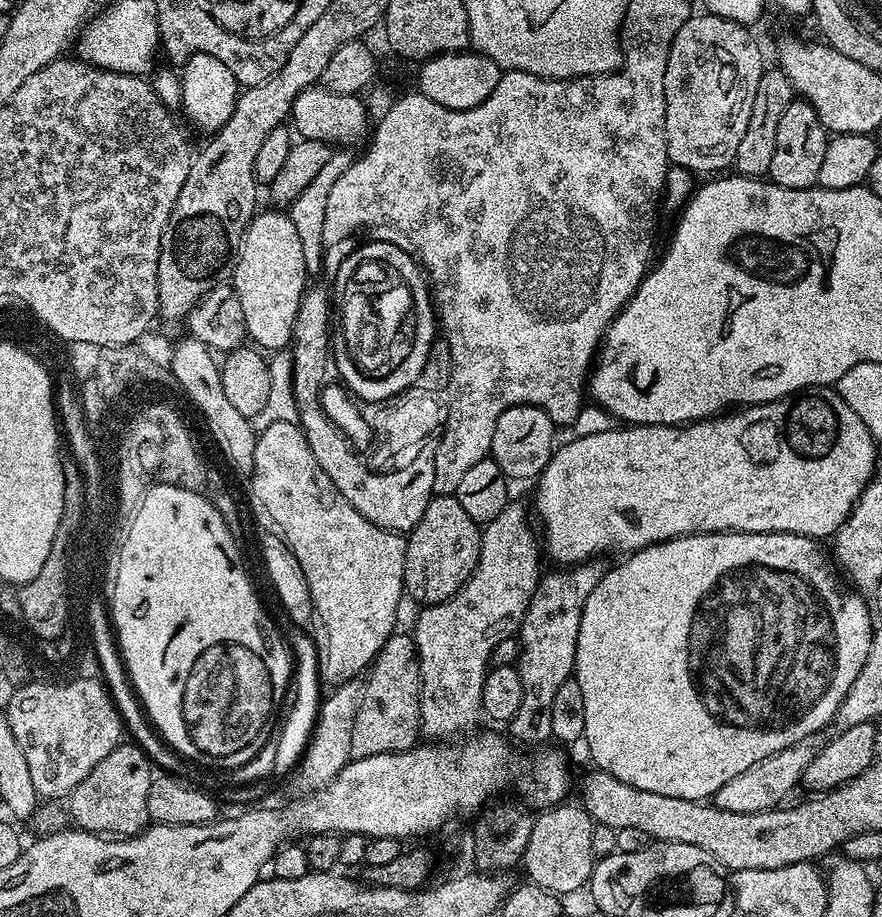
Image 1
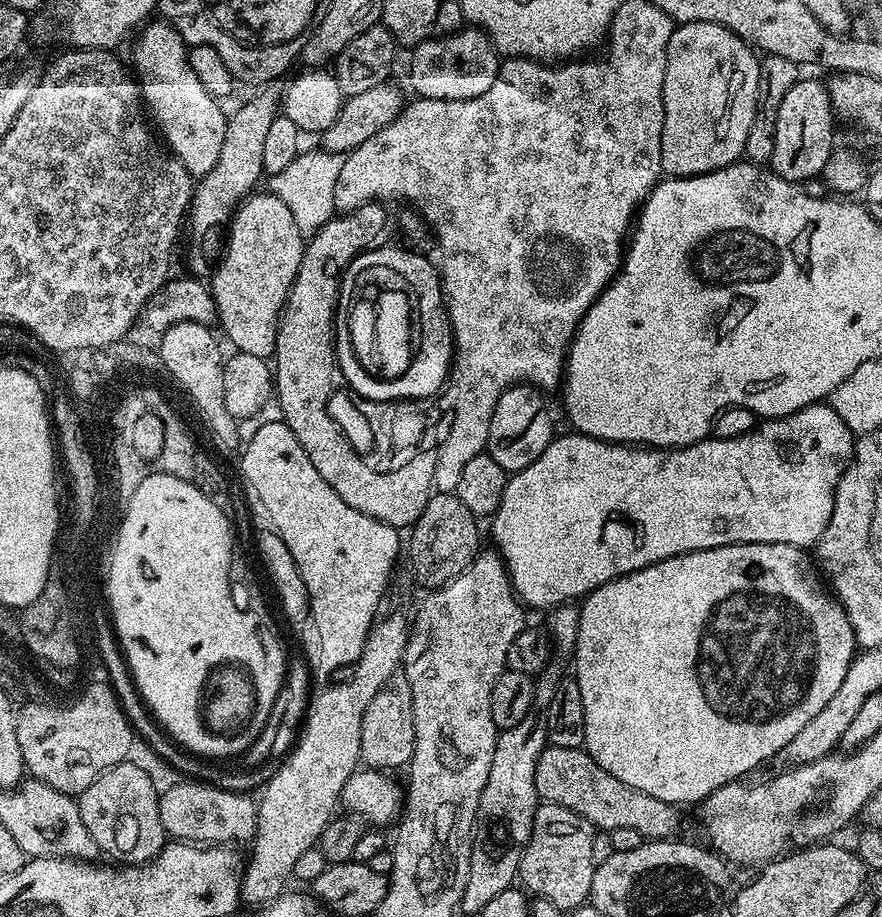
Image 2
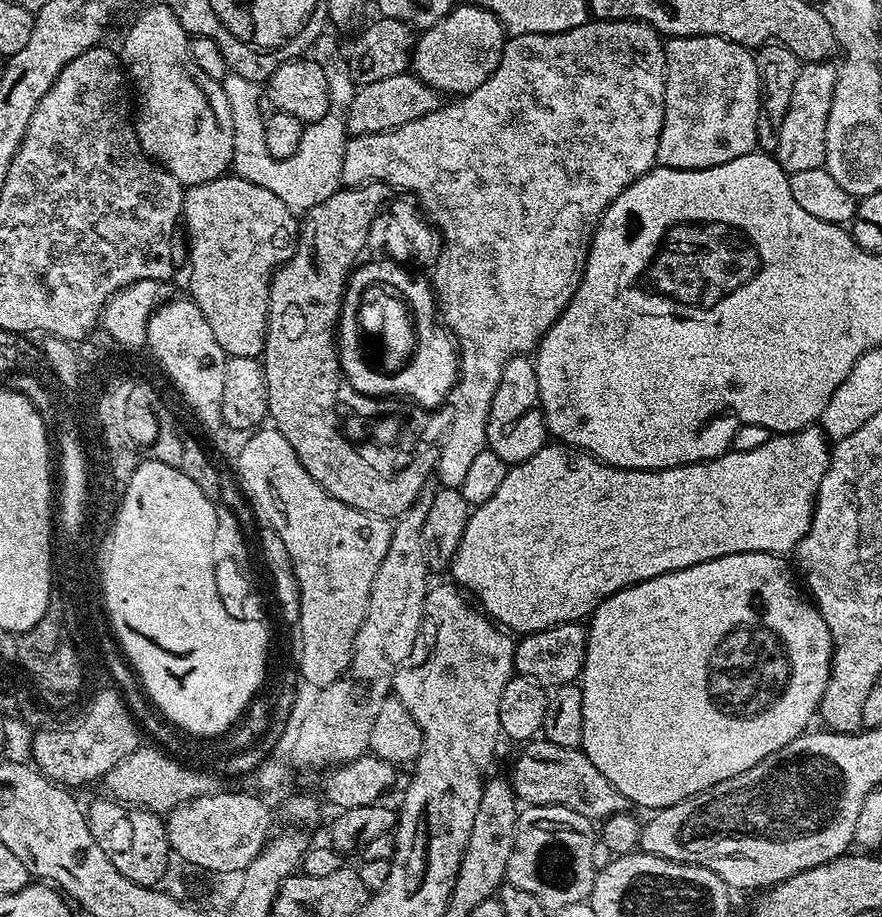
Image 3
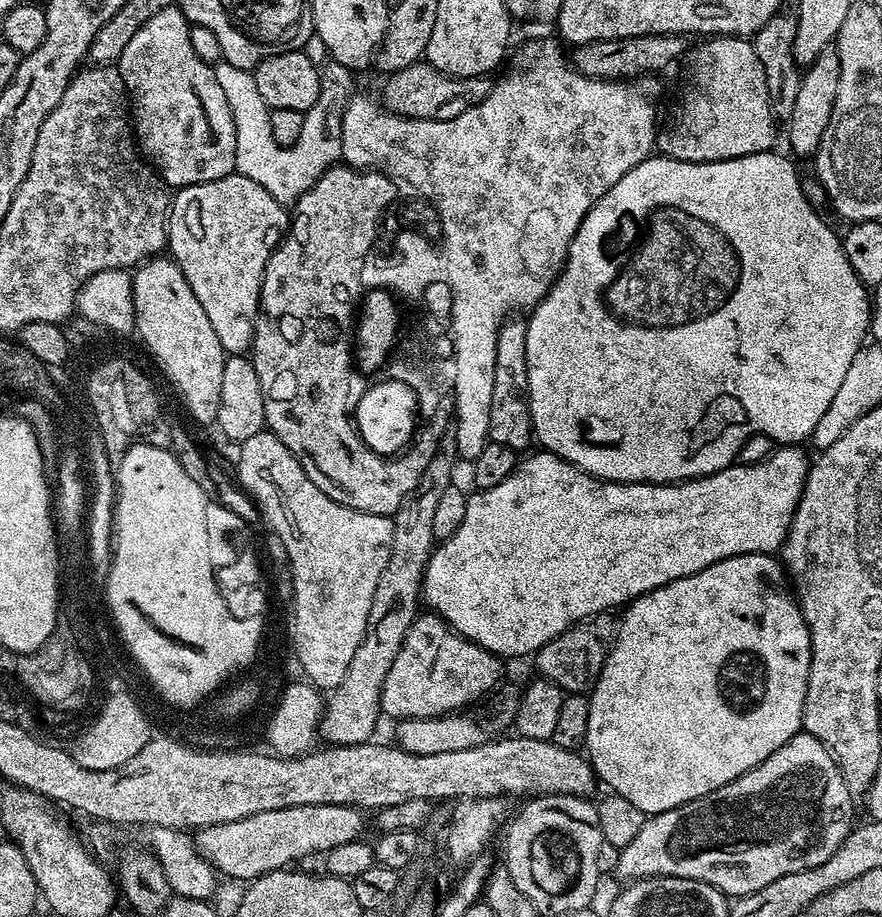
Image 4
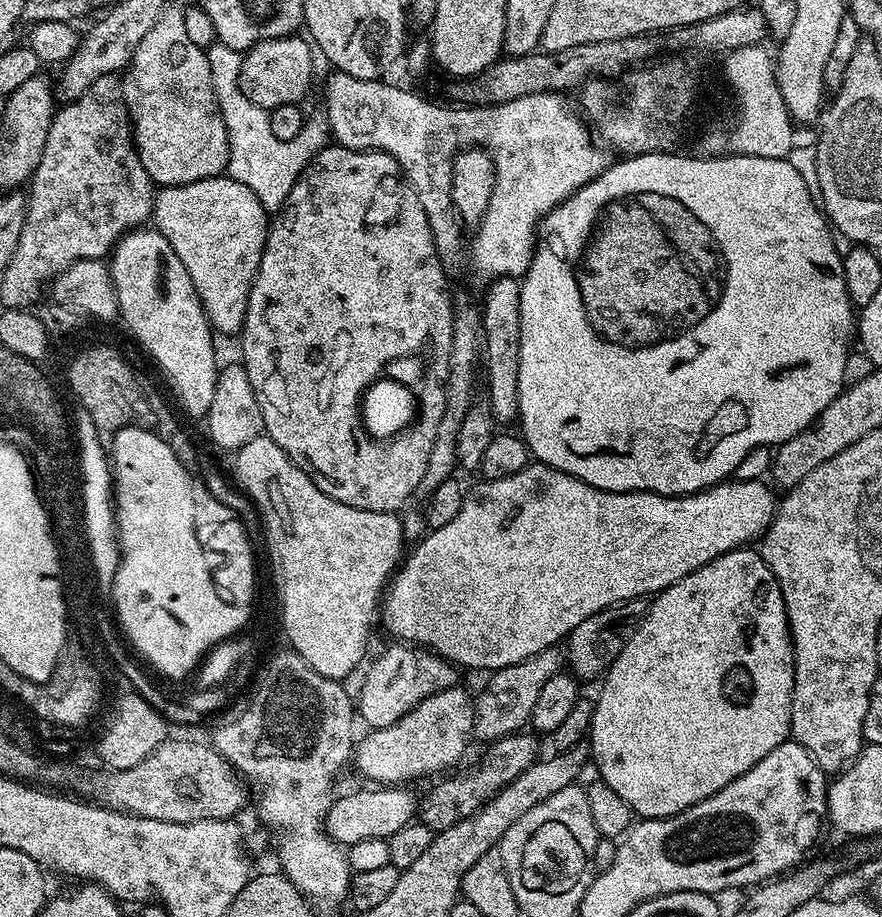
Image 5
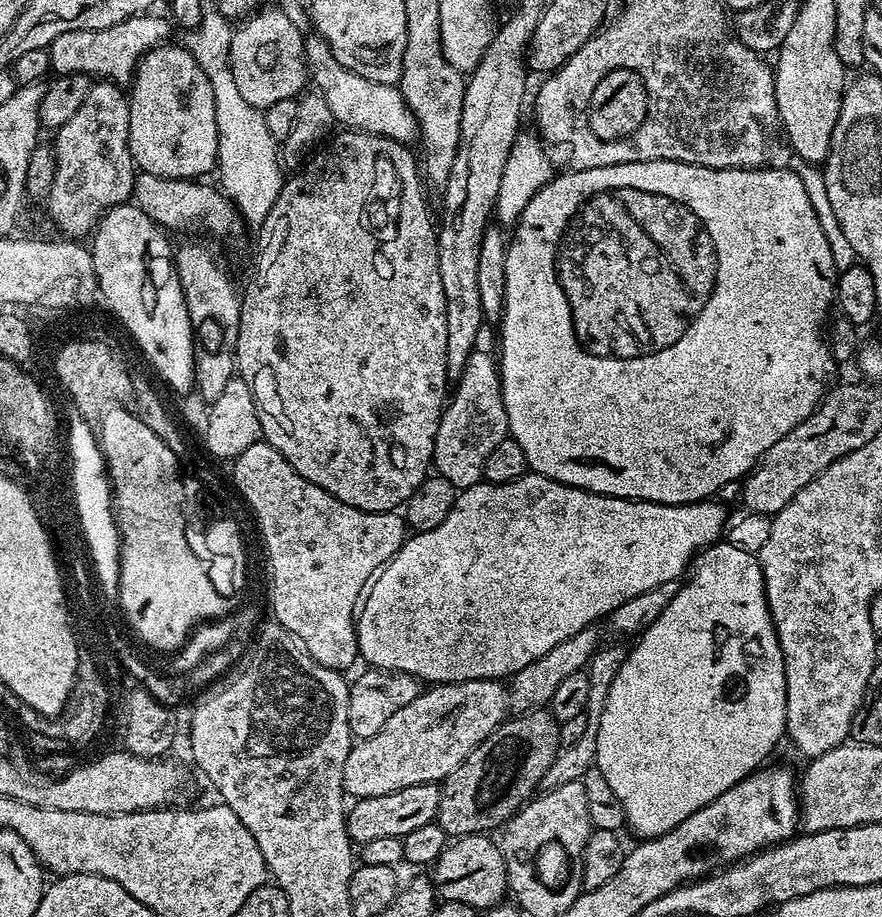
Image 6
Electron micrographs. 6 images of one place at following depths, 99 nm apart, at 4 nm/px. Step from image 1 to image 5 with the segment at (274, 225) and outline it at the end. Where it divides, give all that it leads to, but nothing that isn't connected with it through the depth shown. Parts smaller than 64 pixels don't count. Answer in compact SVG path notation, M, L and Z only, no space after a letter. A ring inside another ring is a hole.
M227 174L189 184L164 186L155 193L152 220L155 231L160 232L166 242L174 246L174 254L182 258L182 266L186 266L186 274L190 274L190 282L194 282L194 290L209 324L217 333L239 333L244 326L250 290L268 241L270 216L262 202L258 202L258 194L254 194L250 186L242 186L242 182L233 180Z

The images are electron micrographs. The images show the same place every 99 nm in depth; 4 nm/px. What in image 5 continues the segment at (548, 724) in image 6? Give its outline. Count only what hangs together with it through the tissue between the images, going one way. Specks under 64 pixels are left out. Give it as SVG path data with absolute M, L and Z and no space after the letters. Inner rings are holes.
M517 734L514 736L503 736L500 740L493 740L487 745L484 757L477 762L473 768L452 776L449 780L440 780L425 796L421 795L418 800L418 820L426 825L433 834L446 830L462 818L470 818L488 800L493 800L500 791L518 774L522 774L531 764L536 763L535 735Z

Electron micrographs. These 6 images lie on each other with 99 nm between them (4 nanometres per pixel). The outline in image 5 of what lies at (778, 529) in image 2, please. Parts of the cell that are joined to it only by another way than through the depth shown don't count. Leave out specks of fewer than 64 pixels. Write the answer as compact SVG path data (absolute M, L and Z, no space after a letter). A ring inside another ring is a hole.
M529 462L522 470L518 470L518 474L510 478L480 482L473 492L469 491L465 495L462 510L458 510L451 522L446 522L446 526L441 528L431 529L413 547L417 548L409 556L407 553L403 557L383 593L382 607L378 612L379 623L384 623L384 628L392 635L393 641L423 646L461 669L495 670L514 666L514 662L522 662L522 658L530 658L542 650L557 647L580 622L586 622L590 614L617 607L627 600L638 600L663 593L660 592L663 588L668 588L671 584L679 585L686 578L686 574L706 566L714 558L759 541L772 525L772 517L776 515L778 507L778 496L760 480L736 479L729 478L722 484L715 484L713 488L704 488L689 496L659 496L653 492L603 492L582 482L577 476L559 472L539 462Z

